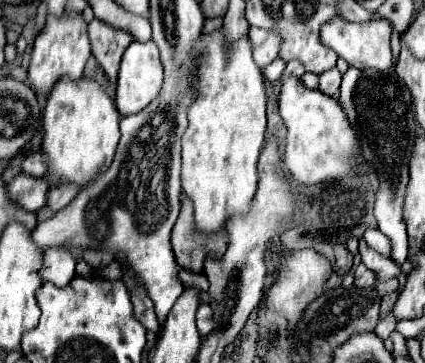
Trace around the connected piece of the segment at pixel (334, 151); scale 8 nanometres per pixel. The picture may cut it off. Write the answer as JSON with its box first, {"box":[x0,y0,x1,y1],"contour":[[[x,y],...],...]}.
{"box":[279,77,359,185],"contour":[[[285,77],[279,93],[279,115],[287,125],[285,165],[289,173],[305,185],[315,185],[325,179],[339,179],[355,173],[359,159],[359,147],[355,131],[347,123],[339,101],[303,87],[297,77]]]}

